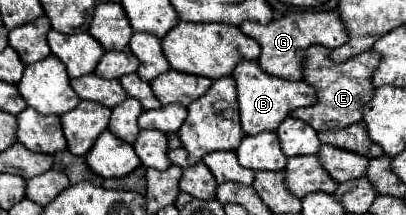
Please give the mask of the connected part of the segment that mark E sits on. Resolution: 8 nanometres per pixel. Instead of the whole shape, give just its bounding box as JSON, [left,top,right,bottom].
[292,45,380,131]

